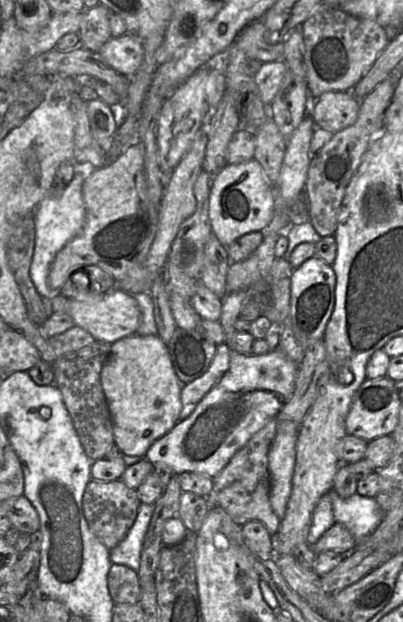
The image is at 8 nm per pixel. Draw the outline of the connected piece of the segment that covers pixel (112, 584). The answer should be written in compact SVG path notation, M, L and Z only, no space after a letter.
M112 563L108 572L107 584L115 604L139 603L141 586L135 570L125 565Z

